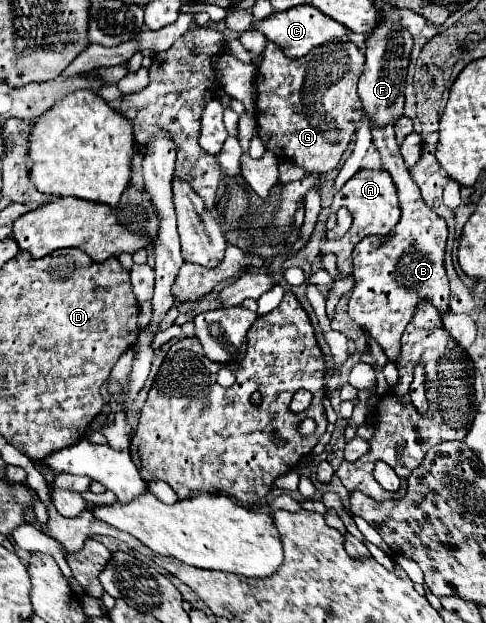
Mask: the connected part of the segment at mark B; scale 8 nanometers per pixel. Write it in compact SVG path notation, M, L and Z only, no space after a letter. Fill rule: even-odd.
M390 124L390 128L378 128L378 132L372 132L372 140L382 156L384 168L390 172L398 188L402 218L390 230L388 236L368 236L366 240L360 240L354 246L354 288L348 300L348 314L382 346L388 360L394 362L400 356L402 332L422 300L434 304L440 316L444 316L448 310L450 286L444 270L444 248L448 228L446 222L440 216L436 216L422 200L420 188L412 180L400 156L400 148L394 140L394 124Z

